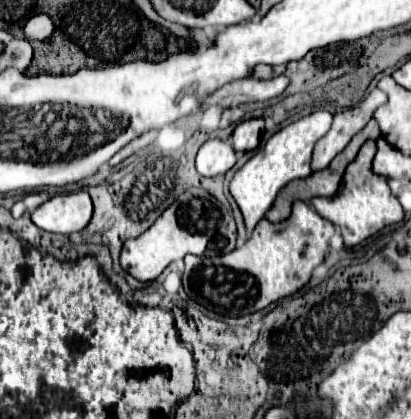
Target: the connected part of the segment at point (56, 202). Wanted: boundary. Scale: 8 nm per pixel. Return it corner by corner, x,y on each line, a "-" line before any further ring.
86,191
54,195
32,213
32,221
40,229
62,235
82,231
90,219
92,219
92,199

